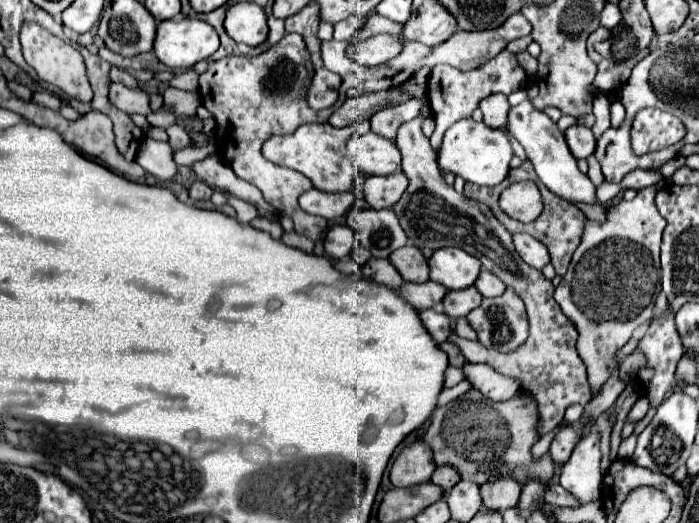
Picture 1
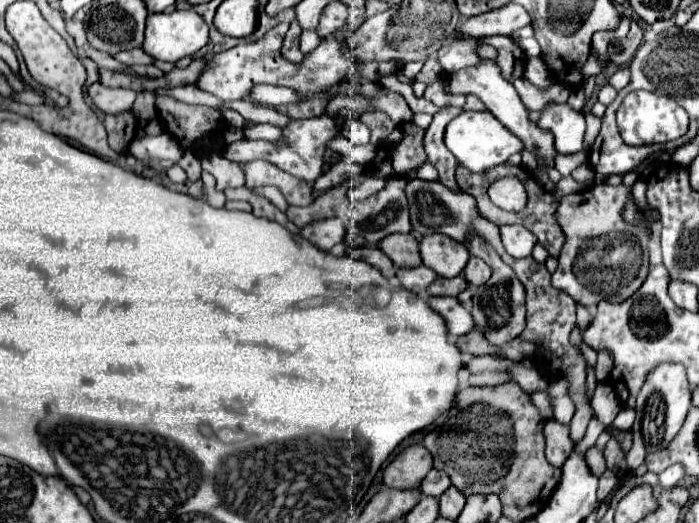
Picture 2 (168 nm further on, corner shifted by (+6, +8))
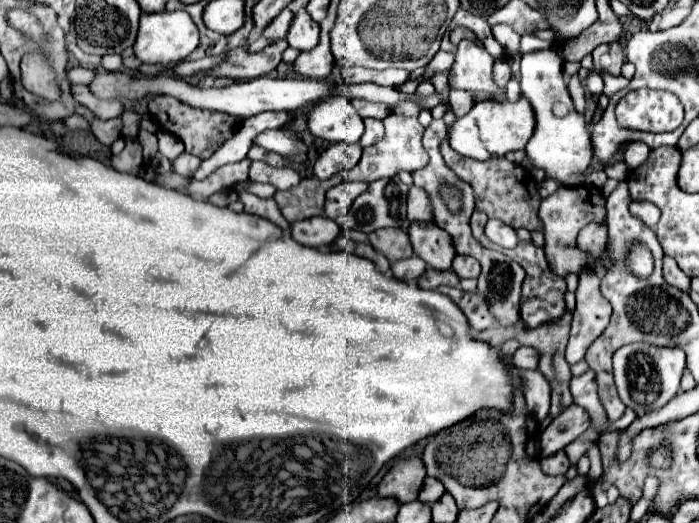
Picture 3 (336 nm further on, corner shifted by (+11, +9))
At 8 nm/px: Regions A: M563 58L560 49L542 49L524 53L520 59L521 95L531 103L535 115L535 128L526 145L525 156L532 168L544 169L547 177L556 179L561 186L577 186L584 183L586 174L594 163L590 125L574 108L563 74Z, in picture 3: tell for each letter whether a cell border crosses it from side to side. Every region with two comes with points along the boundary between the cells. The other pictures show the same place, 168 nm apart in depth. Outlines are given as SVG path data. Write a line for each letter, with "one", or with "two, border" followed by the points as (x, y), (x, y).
A: one

